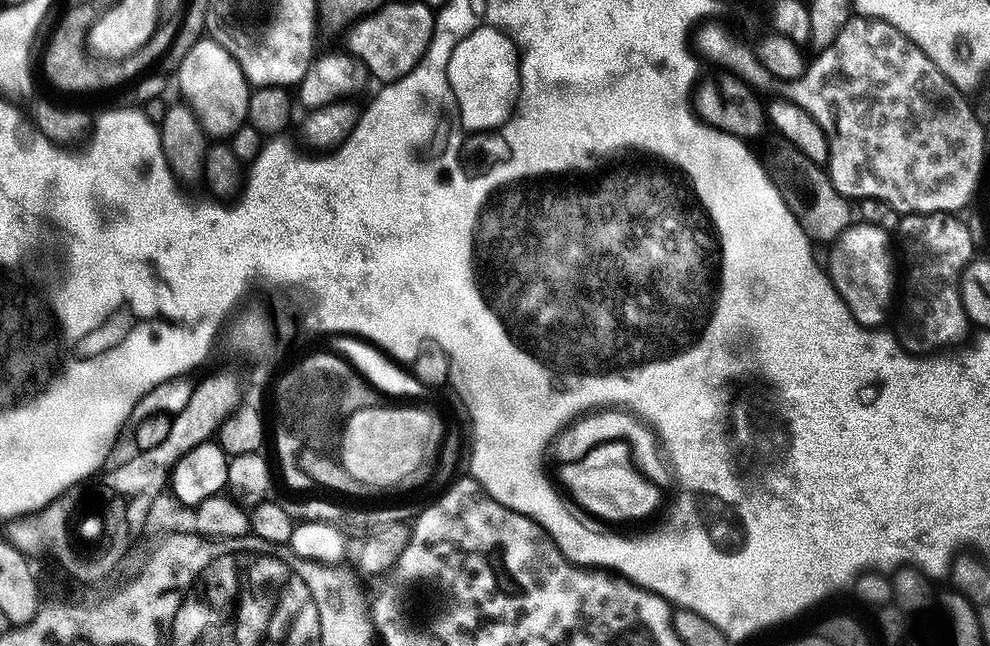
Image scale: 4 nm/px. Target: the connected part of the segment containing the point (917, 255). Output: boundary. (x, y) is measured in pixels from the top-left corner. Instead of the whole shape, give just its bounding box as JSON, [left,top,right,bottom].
[898,212,974,357]

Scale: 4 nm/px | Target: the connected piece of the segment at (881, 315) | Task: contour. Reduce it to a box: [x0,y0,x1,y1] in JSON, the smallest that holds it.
[828,223,898,330]

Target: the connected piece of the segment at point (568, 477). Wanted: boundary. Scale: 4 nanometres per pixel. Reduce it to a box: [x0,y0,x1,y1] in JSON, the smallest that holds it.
[559,437,662,524]

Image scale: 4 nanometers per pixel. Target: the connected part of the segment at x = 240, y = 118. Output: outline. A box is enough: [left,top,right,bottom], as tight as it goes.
[174,38,250,138]

